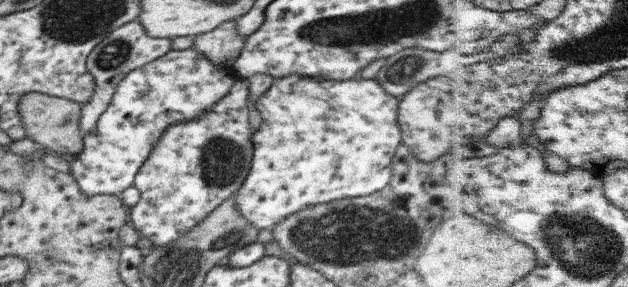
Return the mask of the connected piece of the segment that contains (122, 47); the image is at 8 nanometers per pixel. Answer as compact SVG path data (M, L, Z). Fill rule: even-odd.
M138 21L124 23L109 33L90 53L87 59L88 71L95 81L95 92L90 101L81 105L80 129L84 135L96 131L98 119L108 109L116 86L121 79L133 69L138 69L151 61L162 57L171 50L172 40L168 38L150 37L144 26Z

